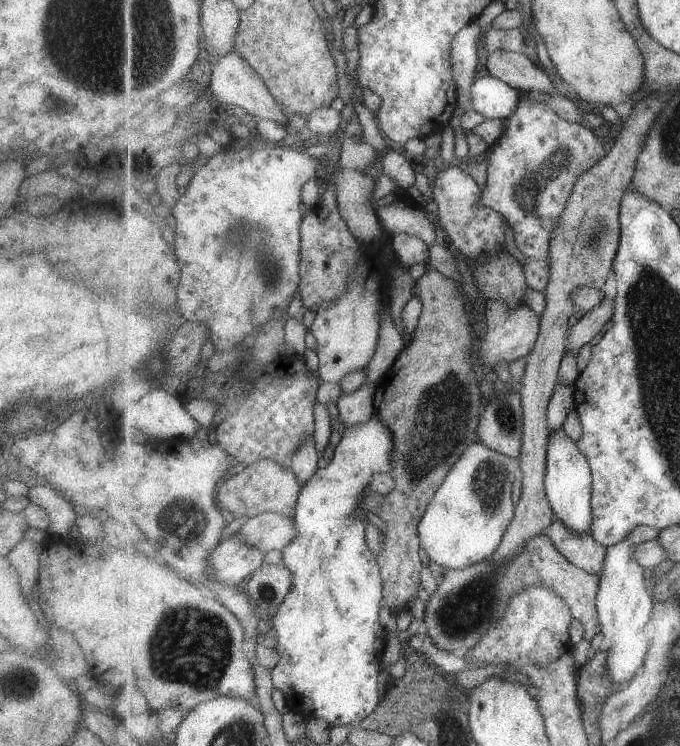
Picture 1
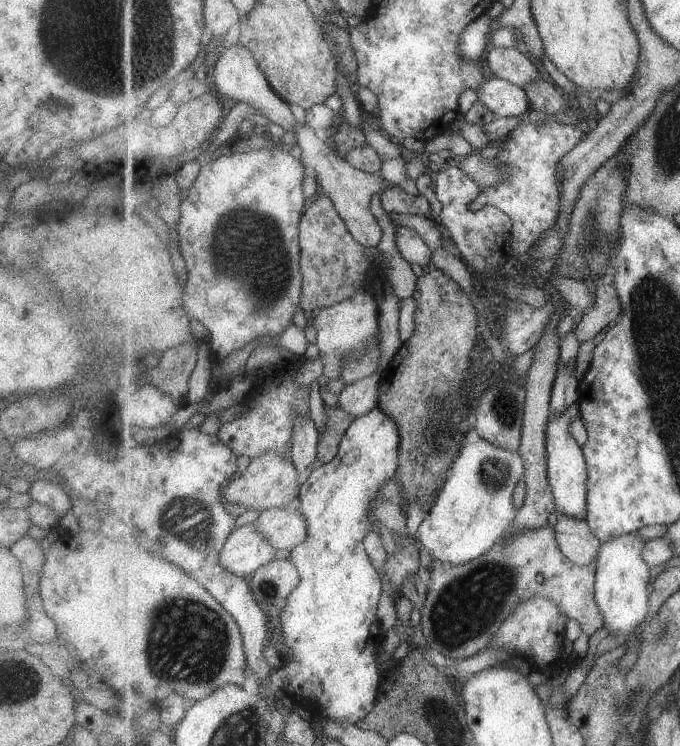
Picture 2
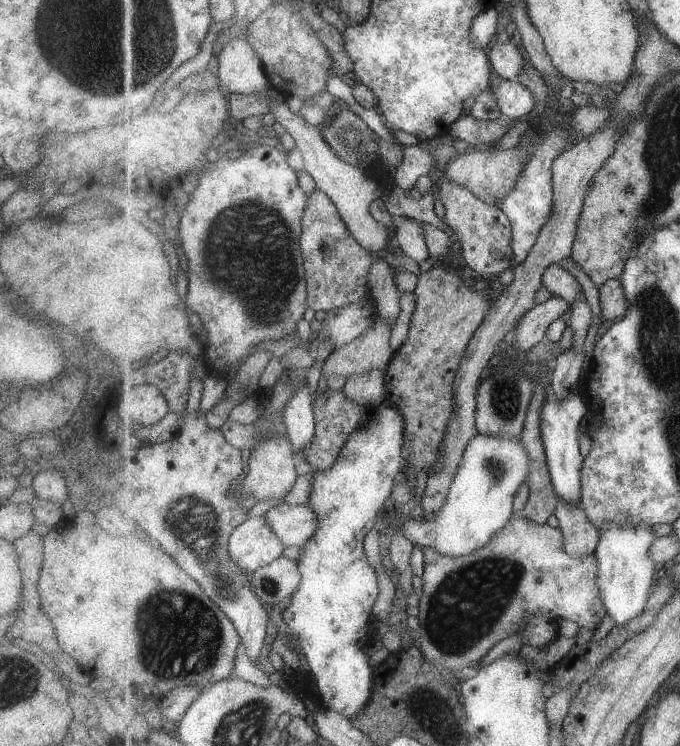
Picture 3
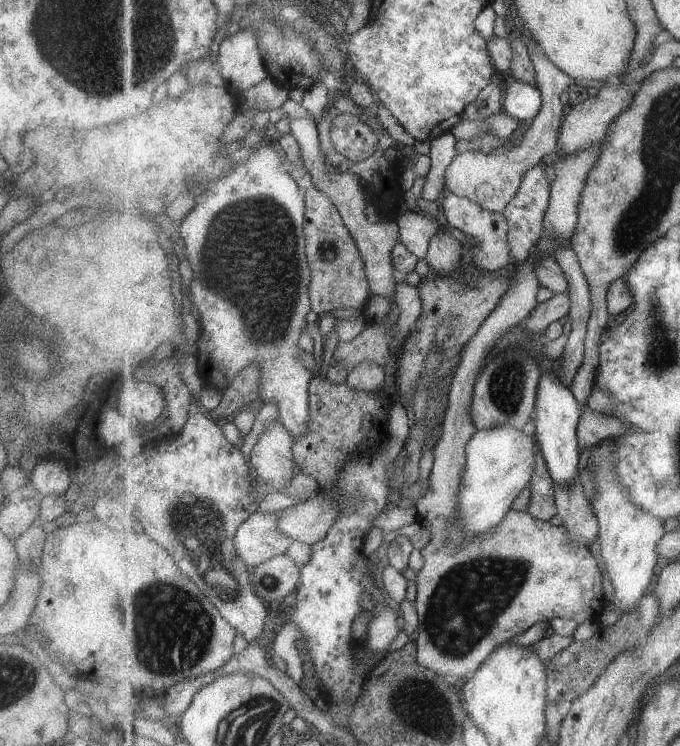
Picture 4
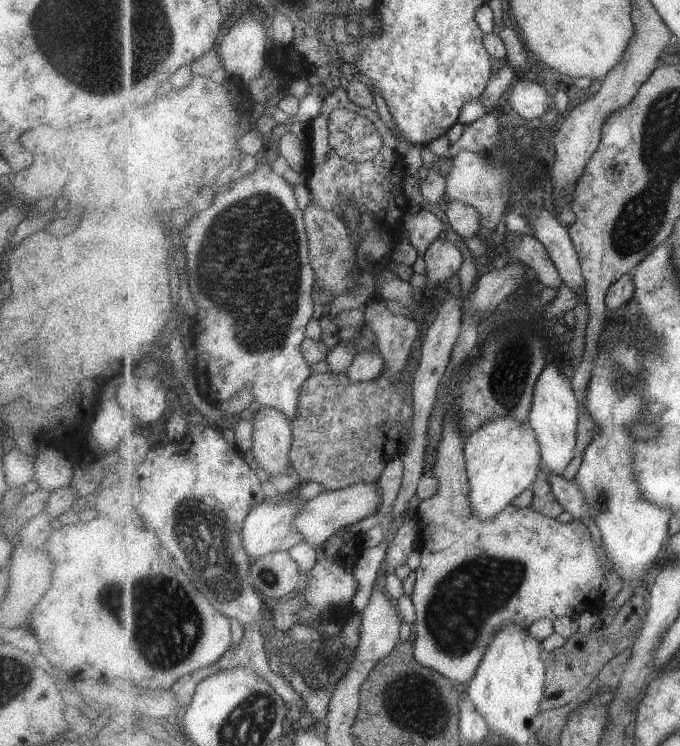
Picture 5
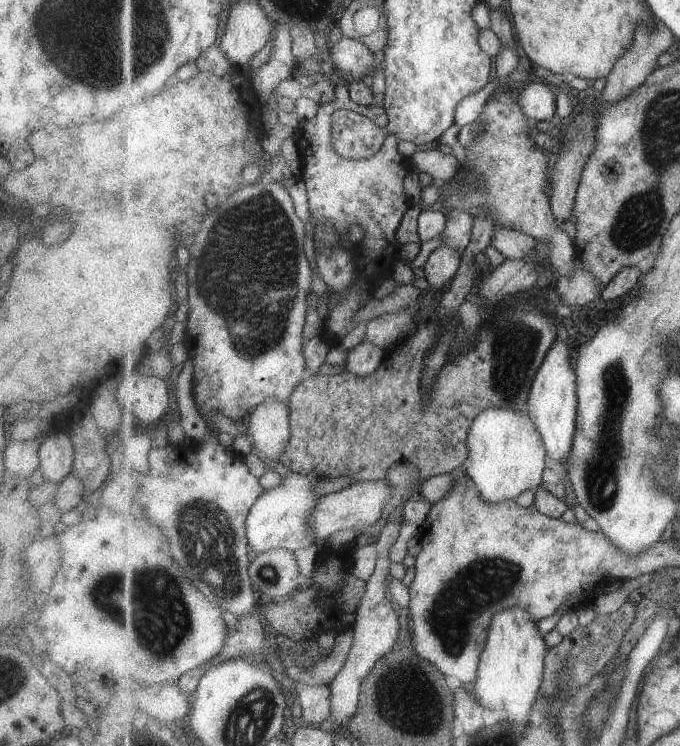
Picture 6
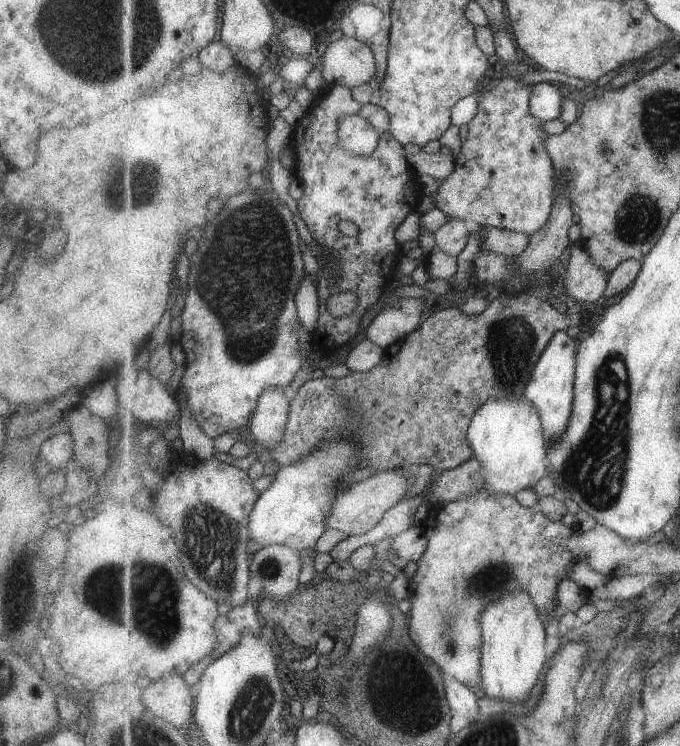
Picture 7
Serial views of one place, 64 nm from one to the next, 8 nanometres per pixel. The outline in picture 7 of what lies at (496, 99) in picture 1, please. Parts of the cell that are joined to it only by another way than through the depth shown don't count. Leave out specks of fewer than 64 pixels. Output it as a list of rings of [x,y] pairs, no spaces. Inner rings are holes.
[[[551,82],[537,83],[531,94],[531,114],[542,122],[555,120],[561,114],[563,98]]]

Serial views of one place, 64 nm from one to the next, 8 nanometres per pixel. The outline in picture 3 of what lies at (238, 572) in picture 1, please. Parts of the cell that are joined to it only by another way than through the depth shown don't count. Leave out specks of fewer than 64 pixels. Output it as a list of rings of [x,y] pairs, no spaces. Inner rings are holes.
[[[265,516],[246,520],[235,529],[229,543],[229,556],[249,575],[271,564],[283,554],[285,546]]]

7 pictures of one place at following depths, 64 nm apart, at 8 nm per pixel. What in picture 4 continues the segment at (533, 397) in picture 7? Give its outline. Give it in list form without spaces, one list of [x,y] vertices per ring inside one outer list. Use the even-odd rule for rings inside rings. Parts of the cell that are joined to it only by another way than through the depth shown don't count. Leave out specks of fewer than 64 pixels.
[[[551,372],[542,374],[538,384],[538,400],[532,427],[535,429],[537,442],[541,444],[551,476],[554,482],[561,486],[571,486],[571,482],[579,474],[582,450],[579,450],[577,426],[581,416],[583,416],[583,404],[573,396],[570,388],[561,384],[557,374]]]

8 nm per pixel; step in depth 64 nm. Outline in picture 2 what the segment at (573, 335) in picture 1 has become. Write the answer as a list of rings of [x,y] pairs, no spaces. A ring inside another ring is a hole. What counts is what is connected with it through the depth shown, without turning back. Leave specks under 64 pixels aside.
[[[612,278],[600,283],[596,290],[595,304],[588,309],[580,322],[575,326],[575,334],[579,342],[593,340],[605,326],[615,322],[623,314],[621,298],[616,283]]]

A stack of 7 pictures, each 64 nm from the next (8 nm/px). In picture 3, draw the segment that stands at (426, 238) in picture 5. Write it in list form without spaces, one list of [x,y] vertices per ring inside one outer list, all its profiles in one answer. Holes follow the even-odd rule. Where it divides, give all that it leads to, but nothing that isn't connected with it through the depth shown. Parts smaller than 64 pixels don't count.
[[[405,218],[396,235],[396,243],[401,247],[402,252],[417,263],[431,257],[421,224],[423,222],[415,218]]]

